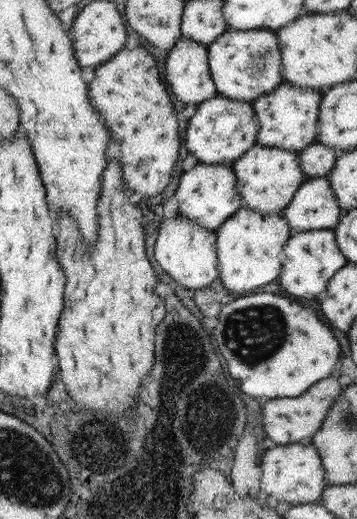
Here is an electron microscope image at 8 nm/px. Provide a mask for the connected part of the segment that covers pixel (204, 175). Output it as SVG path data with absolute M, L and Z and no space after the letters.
M232 163L195 164L188 171L181 173L173 197L177 200L177 214L193 220L212 232L215 232L219 225L237 212L242 202Z

